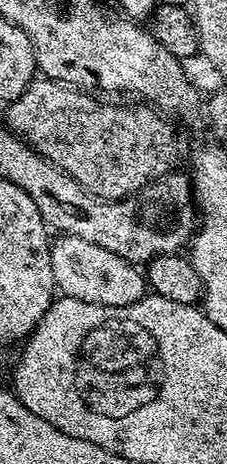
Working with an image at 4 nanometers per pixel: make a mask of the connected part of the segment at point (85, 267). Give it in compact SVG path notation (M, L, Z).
M69 235L55 236L50 247L50 254L54 284L67 297L76 297L88 303L124 307L147 296L146 279L137 264L125 261L120 255L96 243L88 243L88 239Z

